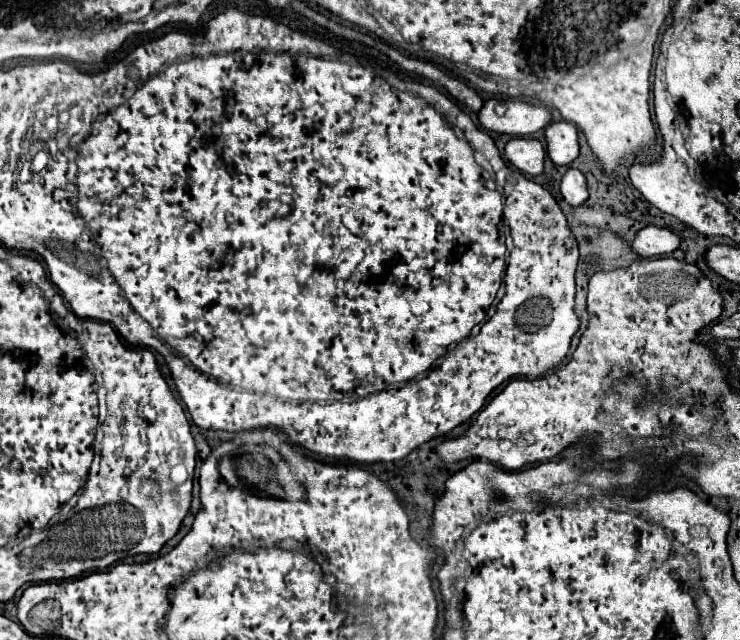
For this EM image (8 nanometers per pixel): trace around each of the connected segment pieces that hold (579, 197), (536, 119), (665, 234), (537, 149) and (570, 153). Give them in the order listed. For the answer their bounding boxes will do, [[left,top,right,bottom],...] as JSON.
[[560,168,588,206],[480,100,552,136],[632,226,682,258],[506,138,544,176],[546,120,578,166]]

